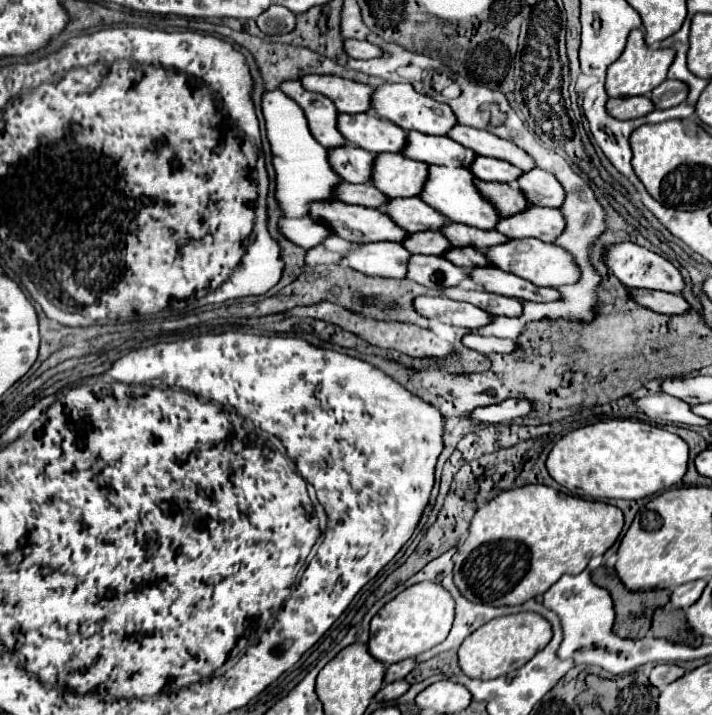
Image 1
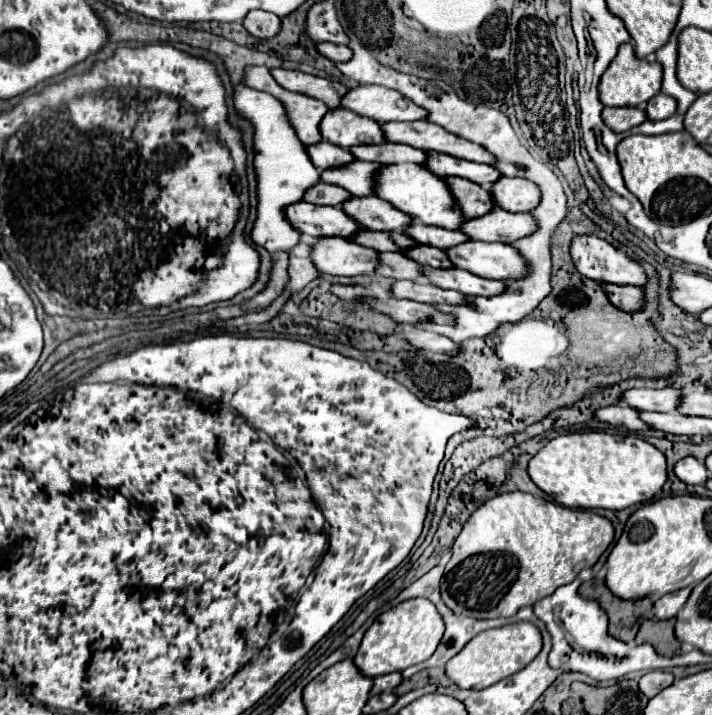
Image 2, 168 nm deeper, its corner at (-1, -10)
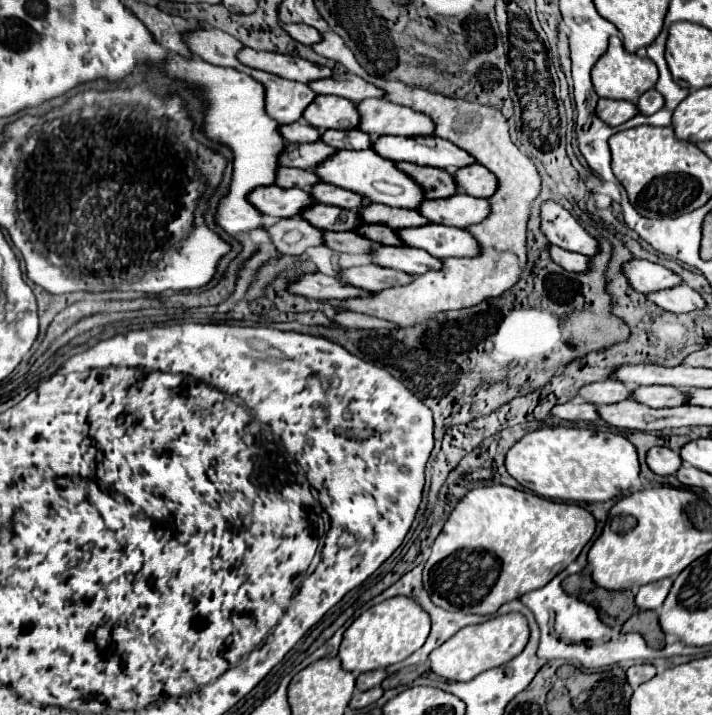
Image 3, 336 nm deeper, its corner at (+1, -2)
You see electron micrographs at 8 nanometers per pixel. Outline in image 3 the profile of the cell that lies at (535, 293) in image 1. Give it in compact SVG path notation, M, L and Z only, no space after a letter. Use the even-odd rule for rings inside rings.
M380 246L376 250L376 262L384 268L402 270L406 274L426 274L430 270L442 270L442 260L430 256L420 248L406 248L406 246Z

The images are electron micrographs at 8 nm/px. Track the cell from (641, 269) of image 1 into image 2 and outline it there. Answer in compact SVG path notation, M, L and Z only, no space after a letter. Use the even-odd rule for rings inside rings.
M574 236L570 244L570 258L576 270L592 280L632 286L642 286L646 282L644 270L636 262L596 236Z

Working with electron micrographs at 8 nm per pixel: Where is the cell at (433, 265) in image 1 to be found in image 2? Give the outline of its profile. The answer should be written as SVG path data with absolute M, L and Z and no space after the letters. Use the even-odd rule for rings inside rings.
M378 252L378 272L380 276L390 276L394 280L416 280L422 274L422 268L402 256L402 254L390 254L390 252Z

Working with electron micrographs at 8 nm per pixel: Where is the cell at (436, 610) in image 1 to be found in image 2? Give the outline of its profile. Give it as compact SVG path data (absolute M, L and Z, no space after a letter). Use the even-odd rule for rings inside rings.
M426 598L406 600L390 608L388 612L382 612L372 622L372 626L366 630L360 642L360 648L352 660L356 668L360 670L360 674L368 678L376 678L376 676L390 674L390 672L400 672L408 666L428 660L434 654L442 634L444 634L444 622L432 602L428 602Z

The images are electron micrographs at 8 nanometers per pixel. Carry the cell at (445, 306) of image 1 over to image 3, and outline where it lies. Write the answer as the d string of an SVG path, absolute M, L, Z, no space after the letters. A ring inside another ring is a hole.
M306 274L302 276L296 284L290 286L290 292L302 294L306 298L314 300L350 300L350 298L366 298L372 296L372 292L356 288L336 276L326 276L326 274Z

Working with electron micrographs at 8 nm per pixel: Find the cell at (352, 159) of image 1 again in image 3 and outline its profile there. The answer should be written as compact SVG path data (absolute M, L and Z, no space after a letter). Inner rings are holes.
M294 122L292 126L280 126L280 134L292 144L318 142L322 136L320 130L316 130L314 126L308 126L306 122Z

